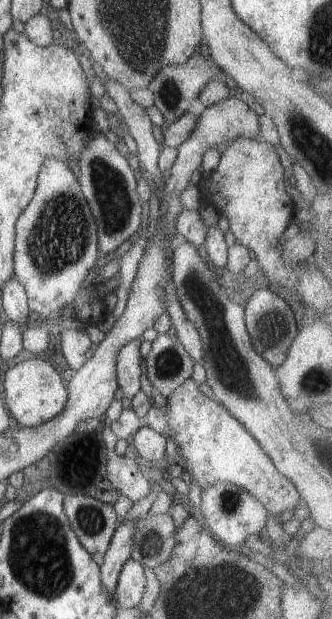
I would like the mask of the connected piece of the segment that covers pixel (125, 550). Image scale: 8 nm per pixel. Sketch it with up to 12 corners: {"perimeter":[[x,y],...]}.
{"perimeter":[[125,519],[114,530],[99,578],[113,596],[123,563],[130,558],[137,519]]}

